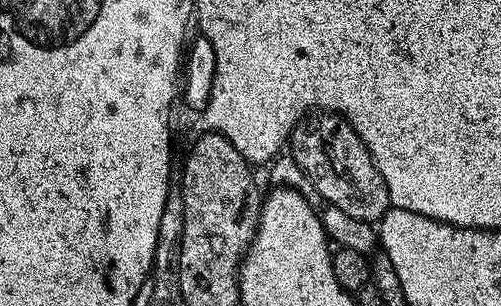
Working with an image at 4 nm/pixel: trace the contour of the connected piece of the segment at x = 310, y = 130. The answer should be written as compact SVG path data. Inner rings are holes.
M316 112L297 122L292 129L290 153L323 201L334 208L342 208L342 212L354 216L354 220L376 224L390 208L386 184L366 144L339 114Z

